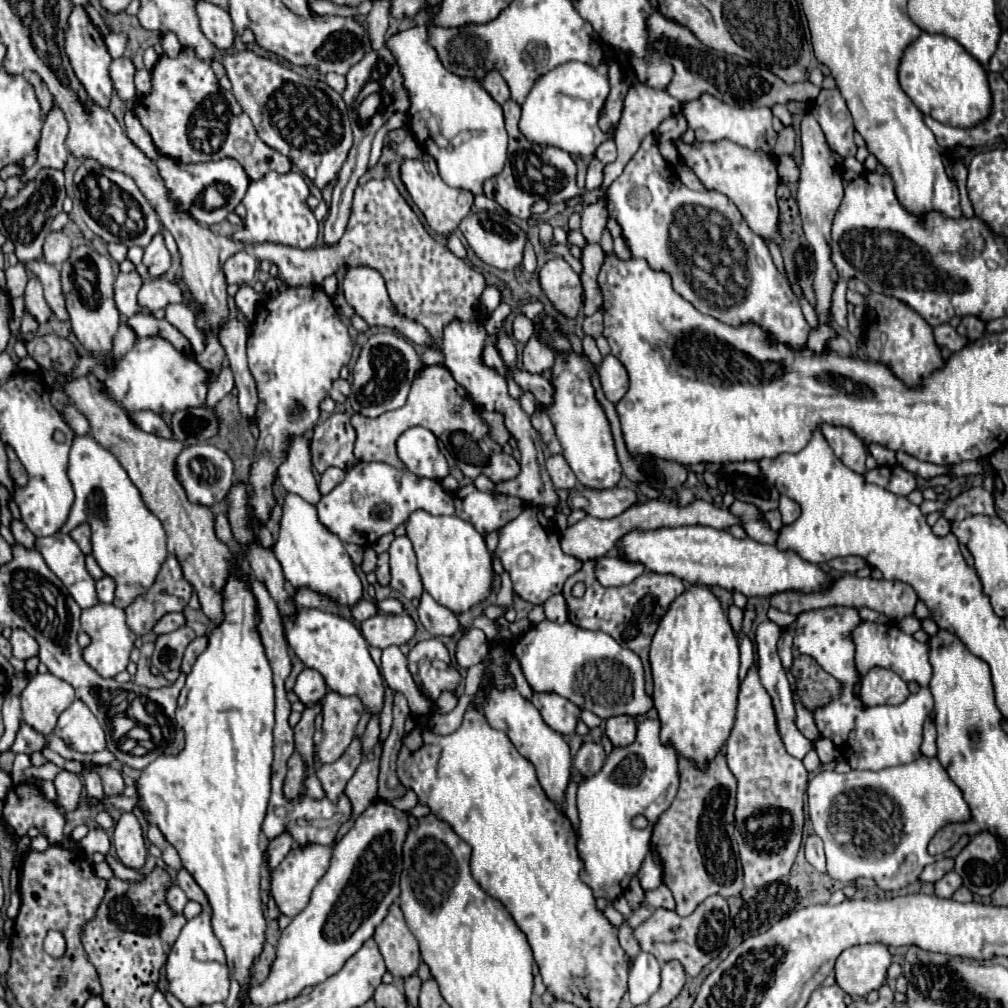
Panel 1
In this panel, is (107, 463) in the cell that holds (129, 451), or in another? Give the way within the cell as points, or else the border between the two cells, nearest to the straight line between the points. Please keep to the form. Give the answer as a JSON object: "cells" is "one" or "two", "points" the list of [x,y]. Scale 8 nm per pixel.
{"cells":"two","points":[[89,435],[117,458],[119,464],[123,466],[125,472],[129,475],[131,482],[141,492],[147,508],[159,518],[162,524]]}

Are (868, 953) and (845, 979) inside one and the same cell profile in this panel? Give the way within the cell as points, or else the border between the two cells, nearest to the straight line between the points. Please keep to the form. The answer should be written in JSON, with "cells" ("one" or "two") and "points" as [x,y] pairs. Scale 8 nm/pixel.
{"cells":"one","points":[[863,971]]}

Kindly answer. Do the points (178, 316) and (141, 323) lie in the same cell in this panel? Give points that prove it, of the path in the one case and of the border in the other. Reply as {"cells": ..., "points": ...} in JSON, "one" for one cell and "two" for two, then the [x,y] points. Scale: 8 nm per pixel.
{"cells":"two","points":[[165,318],[183,336],[189,339],[192,346],[191,353]]}

